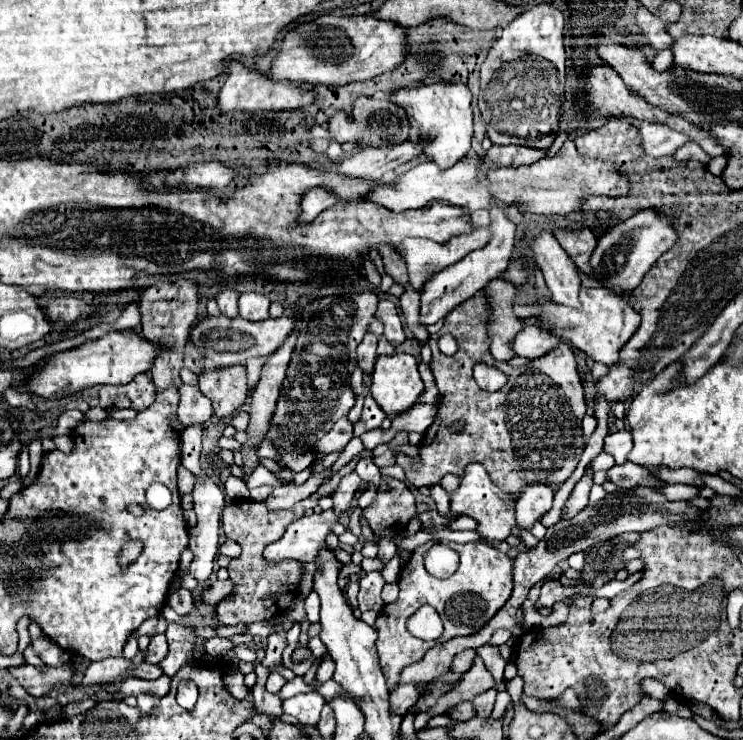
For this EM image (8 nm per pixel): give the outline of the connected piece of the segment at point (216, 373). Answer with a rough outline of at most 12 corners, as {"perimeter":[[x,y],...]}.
{"perimeter":[[243,365],[207,369],[199,389],[217,417],[233,417],[247,401]]}

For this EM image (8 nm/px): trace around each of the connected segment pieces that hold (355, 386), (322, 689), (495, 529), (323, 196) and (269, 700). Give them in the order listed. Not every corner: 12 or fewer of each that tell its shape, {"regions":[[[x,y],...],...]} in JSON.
{"regions":[[[358,364],[351,374],[351,388],[356,396],[364,393],[363,372]],[[327,681],[319,685],[315,691],[325,697],[329,703],[337,695],[347,693],[337,681]],[[479,461],[451,493],[451,513],[467,513],[477,533],[505,541],[515,527],[515,497]],[[313,187],[301,197],[299,221],[313,223],[337,203],[327,187]],[[265,681],[251,689],[255,711],[281,715],[279,697],[267,693]]]}

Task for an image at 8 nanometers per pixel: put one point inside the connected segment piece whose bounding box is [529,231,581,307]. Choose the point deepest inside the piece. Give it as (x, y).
(559, 271)

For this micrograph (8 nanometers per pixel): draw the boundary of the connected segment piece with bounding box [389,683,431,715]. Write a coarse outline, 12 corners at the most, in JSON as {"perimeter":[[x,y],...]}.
{"perimeter":[[399,685],[391,691],[391,711],[405,715],[429,685]]}

